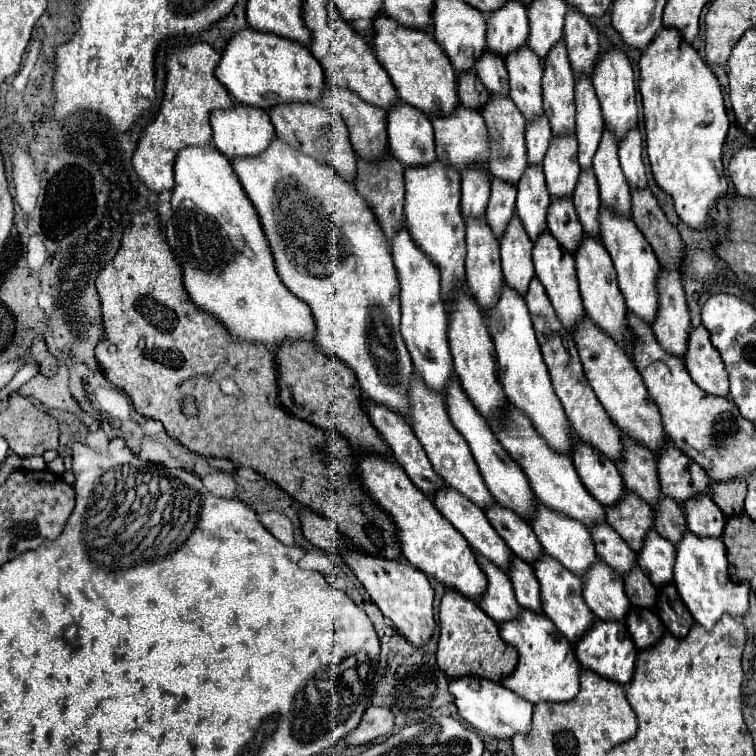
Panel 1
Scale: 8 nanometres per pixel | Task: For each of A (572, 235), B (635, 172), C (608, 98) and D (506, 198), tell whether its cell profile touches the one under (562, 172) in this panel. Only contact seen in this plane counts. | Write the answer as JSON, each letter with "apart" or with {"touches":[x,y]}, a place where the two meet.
{"A":{"touches":[561,199]},"B":"apart","C":"apart","D":"apart"}

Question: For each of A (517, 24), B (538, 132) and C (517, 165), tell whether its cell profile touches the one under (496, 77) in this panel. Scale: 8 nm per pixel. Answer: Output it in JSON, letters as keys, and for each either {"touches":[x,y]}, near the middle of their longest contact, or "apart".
{"A":{"touches":[495,54]},"B":"apart","C":{"touches":[499,95]}}

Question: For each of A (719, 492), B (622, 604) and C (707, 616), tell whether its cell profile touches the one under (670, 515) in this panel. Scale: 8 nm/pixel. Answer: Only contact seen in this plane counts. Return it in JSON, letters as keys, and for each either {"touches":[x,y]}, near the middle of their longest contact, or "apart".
{"A":"apart","B":"apart","C":{"touches":[681,537]}}

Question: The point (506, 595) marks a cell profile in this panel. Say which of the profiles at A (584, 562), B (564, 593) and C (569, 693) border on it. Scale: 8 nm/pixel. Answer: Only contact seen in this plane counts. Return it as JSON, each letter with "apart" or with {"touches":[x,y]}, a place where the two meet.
{"A":"apart","B":"apart","C":{"touches":[511,620]}}

